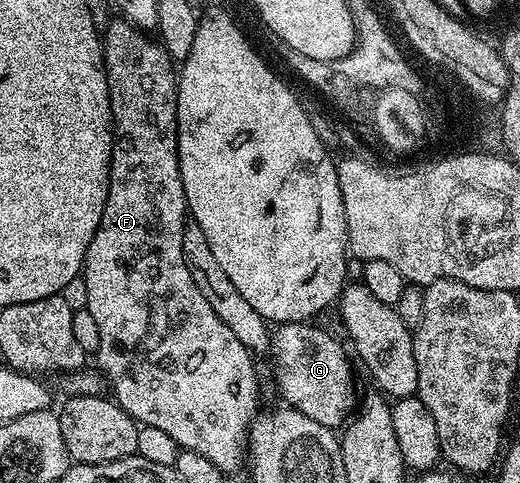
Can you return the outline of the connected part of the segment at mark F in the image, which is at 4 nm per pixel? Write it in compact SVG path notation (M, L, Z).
M121 18L111 19L110 24L107 25L102 36L102 53L106 59L106 77L110 91L110 118L114 130L114 149L110 155L110 185L104 214L100 218L100 226L96 226L96 234L92 234L92 242L88 246L88 254L82 263L80 273L84 286L88 286L88 306L86 308L92 314L92 318L96 318L96 327L100 330L100 346L96 353L99 364L97 367L108 381L108 388L114 391L111 392L113 399L117 400L119 406L133 420L137 420L139 425L147 424L156 426L159 430L165 430L178 444L179 449L204 454L204 458L211 459L213 463L241 462L245 465L248 460L247 444L250 423L254 421L254 417L260 411L258 372L254 369L256 360L209 306L185 264L182 249L184 230L188 223L188 209L178 161L178 77L175 61L170 59L170 55L162 49L161 43L153 35L147 34L143 29L132 26Z

